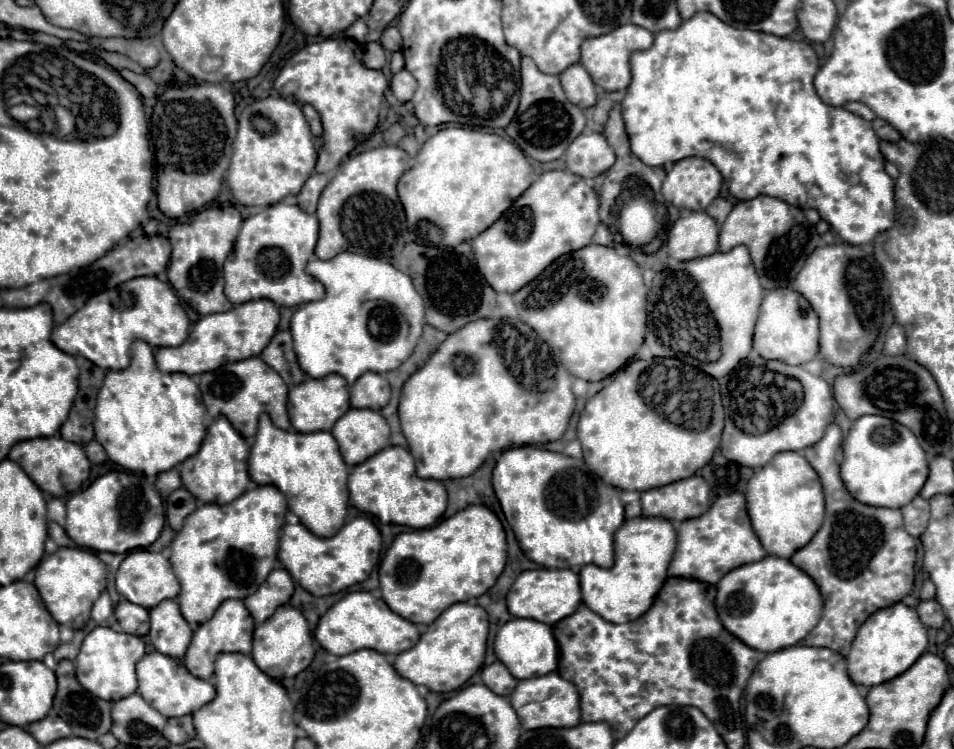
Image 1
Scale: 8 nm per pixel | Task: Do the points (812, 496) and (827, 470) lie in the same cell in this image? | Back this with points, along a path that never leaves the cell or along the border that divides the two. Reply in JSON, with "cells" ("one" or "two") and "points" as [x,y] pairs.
{"cells":"two","points":[[790,559],[792,554],[797,552],[797,549],[803,548],[812,540],[814,534],[821,528],[825,518],[825,496],[820,477],[799,451]]}

